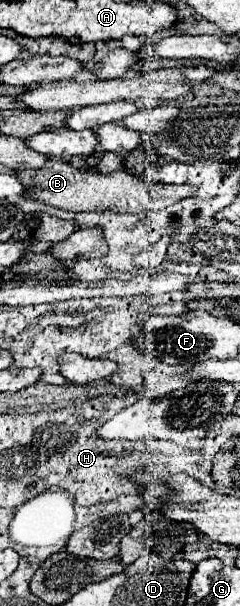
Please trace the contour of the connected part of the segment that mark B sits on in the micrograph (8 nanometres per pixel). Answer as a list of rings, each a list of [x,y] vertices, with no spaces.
[[[49,159],[39,169],[17,171],[17,179],[31,193],[33,201],[63,209],[63,211],[109,211],[109,213],[139,213],[139,211],[159,211],[171,203],[189,197],[195,189],[191,185],[165,185],[147,183],[125,171],[113,171],[107,175],[79,171],[61,159]]]

